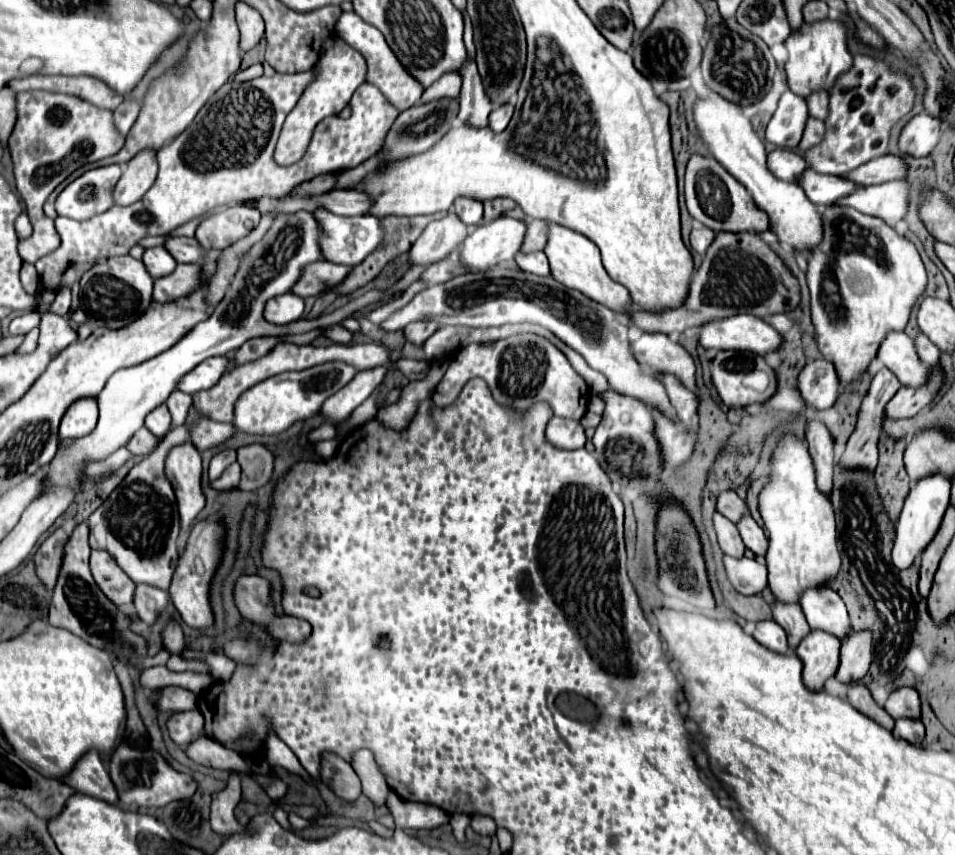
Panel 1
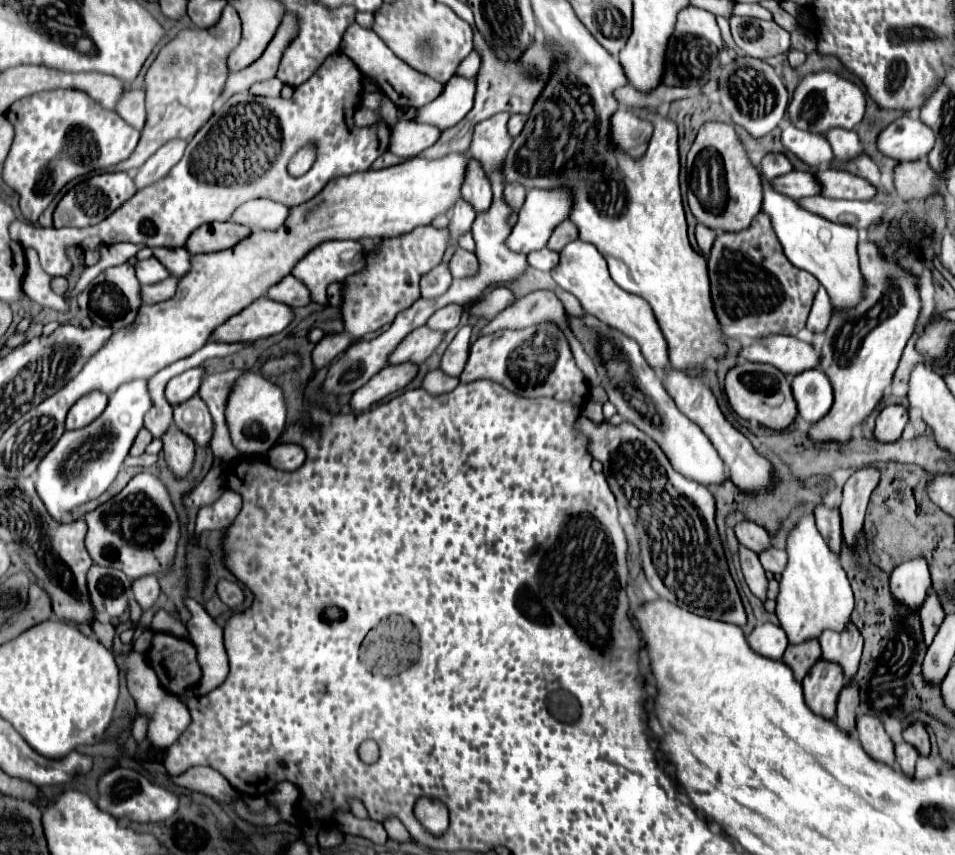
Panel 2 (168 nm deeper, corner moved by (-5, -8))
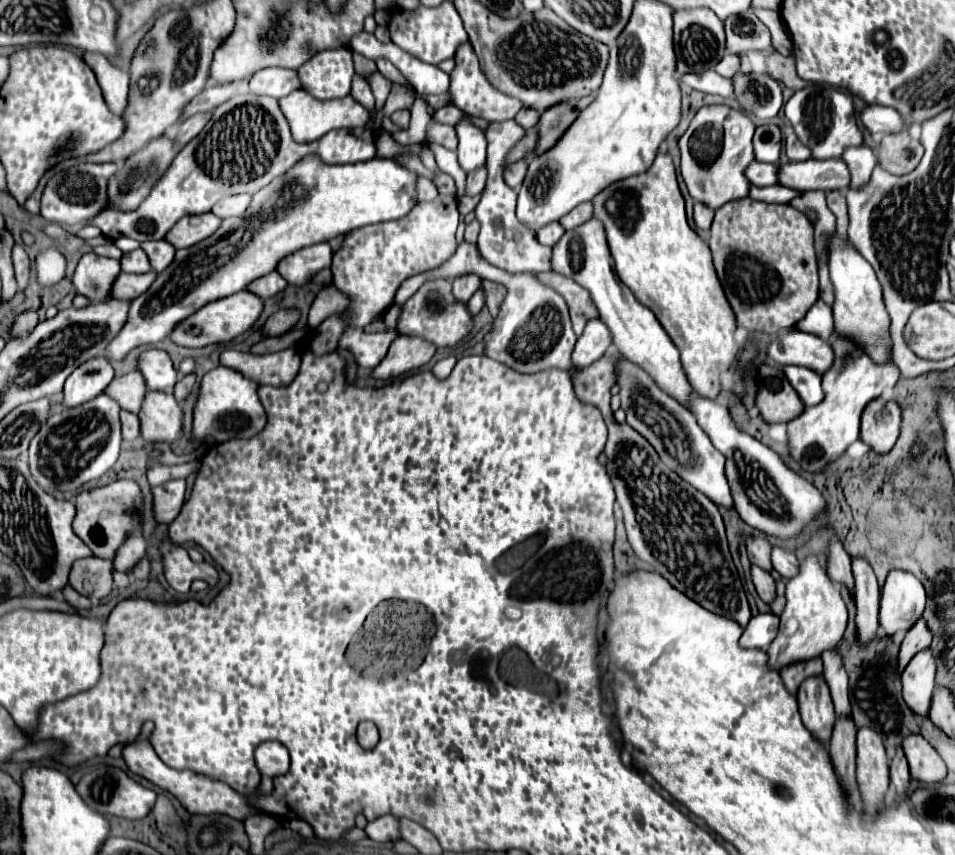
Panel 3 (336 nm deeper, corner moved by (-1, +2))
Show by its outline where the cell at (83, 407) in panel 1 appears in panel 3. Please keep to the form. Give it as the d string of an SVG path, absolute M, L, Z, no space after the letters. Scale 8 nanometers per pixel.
M98 356L84 362L84 366L76 368L64 384L62 408L74 408L84 402L90 402L92 398L96 398L106 390L112 378L114 370L106 358Z

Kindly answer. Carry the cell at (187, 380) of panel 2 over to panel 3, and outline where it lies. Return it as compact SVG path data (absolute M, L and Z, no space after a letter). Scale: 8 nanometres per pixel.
M148 350L140 356L140 372L146 378L148 390L170 392L178 382L178 370L172 366L170 358L162 350Z

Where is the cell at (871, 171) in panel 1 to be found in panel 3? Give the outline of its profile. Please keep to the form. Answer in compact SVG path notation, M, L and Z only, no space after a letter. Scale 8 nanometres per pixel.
M804 160L780 166L780 184L800 192L808 190L846 190L850 186L850 172L842 160Z

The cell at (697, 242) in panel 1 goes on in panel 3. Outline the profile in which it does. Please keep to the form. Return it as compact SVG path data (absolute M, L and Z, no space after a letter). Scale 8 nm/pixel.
M694 204L694 224L696 224L696 228L710 230L712 218L714 218L714 210L706 208L704 204Z

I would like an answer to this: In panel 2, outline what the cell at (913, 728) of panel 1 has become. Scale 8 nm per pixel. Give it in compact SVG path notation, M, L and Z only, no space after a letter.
M900 744L896 746L896 764L906 776L914 776L914 764L918 760L916 748L910 748L910 744Z

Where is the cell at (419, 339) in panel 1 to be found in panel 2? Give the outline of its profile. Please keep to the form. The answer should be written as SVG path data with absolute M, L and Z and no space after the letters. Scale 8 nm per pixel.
M448 304L444 308L440 308L438 312L434 312L434 316L426 322L430 328L436 328L436 330L452 330L460 324L460 316L462 316L464 308L460 304Z

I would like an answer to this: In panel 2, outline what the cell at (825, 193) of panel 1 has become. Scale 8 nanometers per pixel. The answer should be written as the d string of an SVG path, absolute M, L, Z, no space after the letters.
M788 172L784 176L776 176L770 180L772 188L788 198L806 198L806 196L818 196L820 184L810 172Z

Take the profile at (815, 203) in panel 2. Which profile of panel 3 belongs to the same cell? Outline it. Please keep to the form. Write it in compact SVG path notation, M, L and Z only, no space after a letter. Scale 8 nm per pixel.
M768 186L768 188L756 188L750 192L750 196L754 200L762 200L762 202L774 202L774 204L790 204L792 198L800 196L802 192L796 192L792 188L786 188L786 186Z

